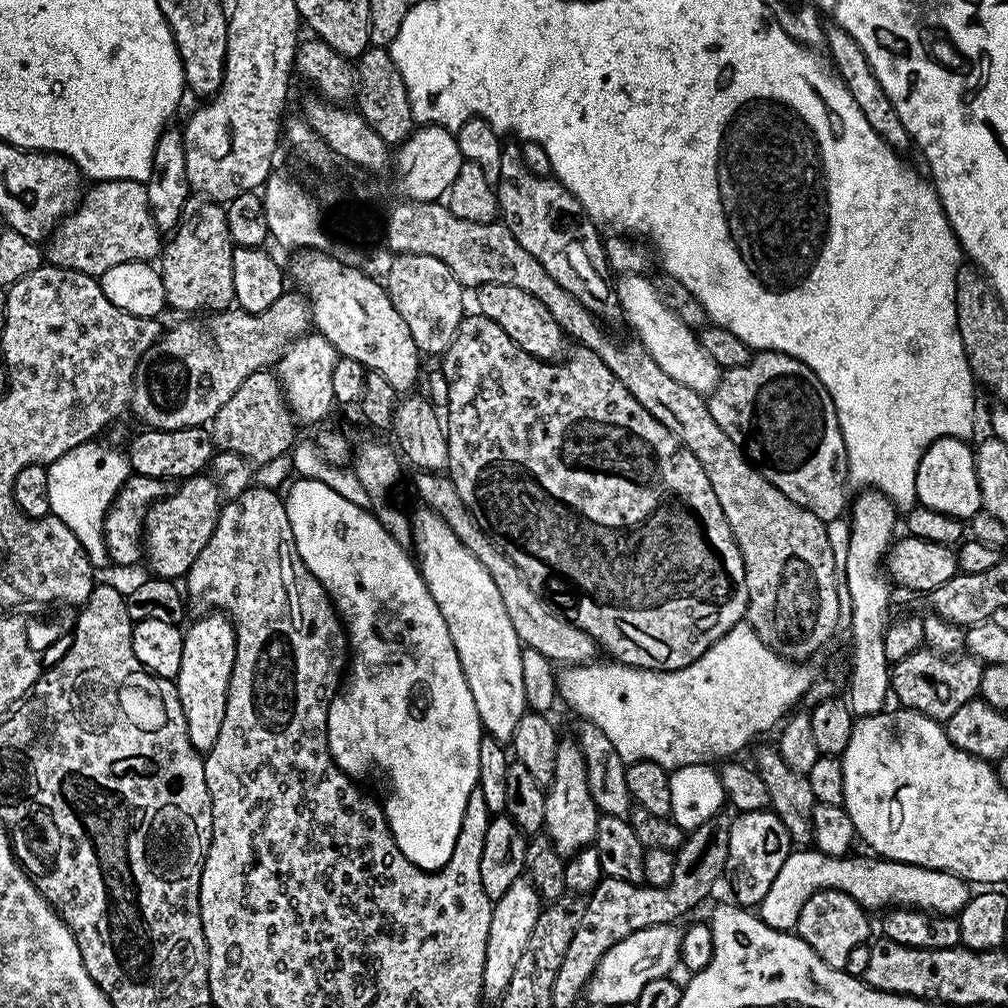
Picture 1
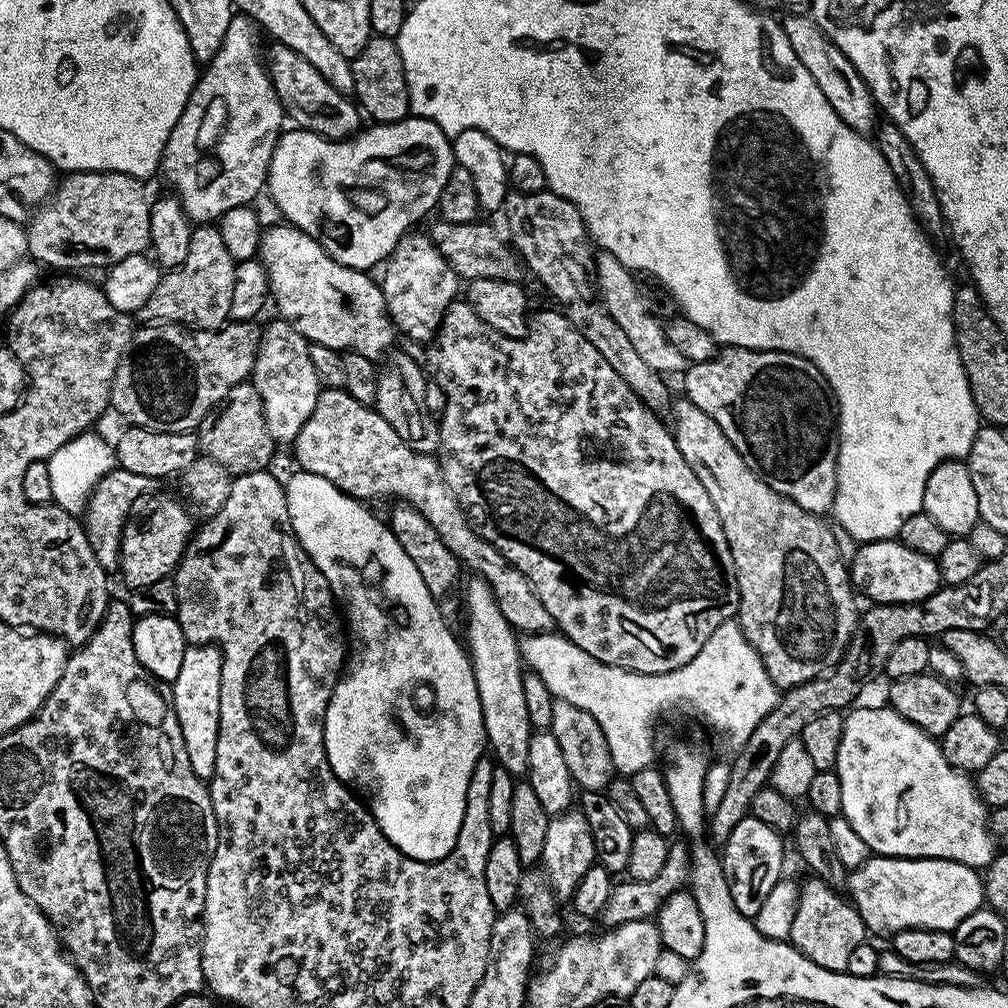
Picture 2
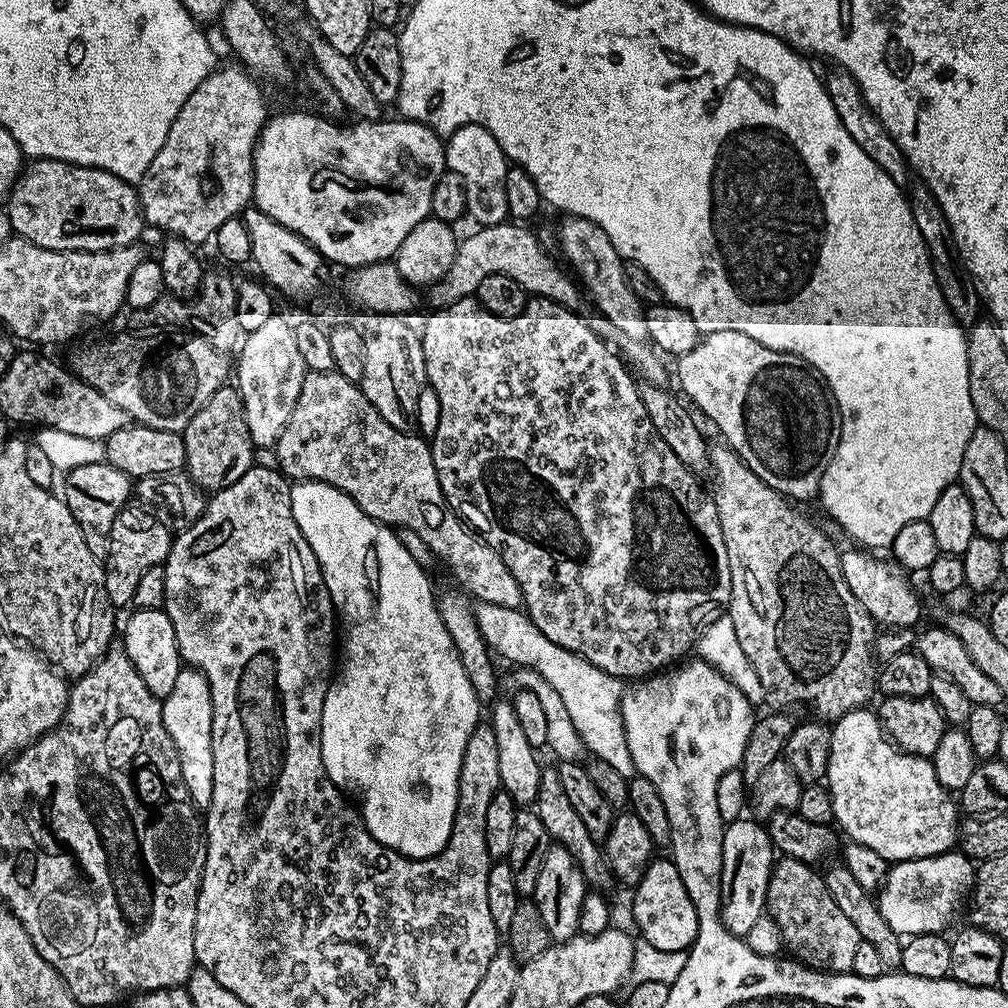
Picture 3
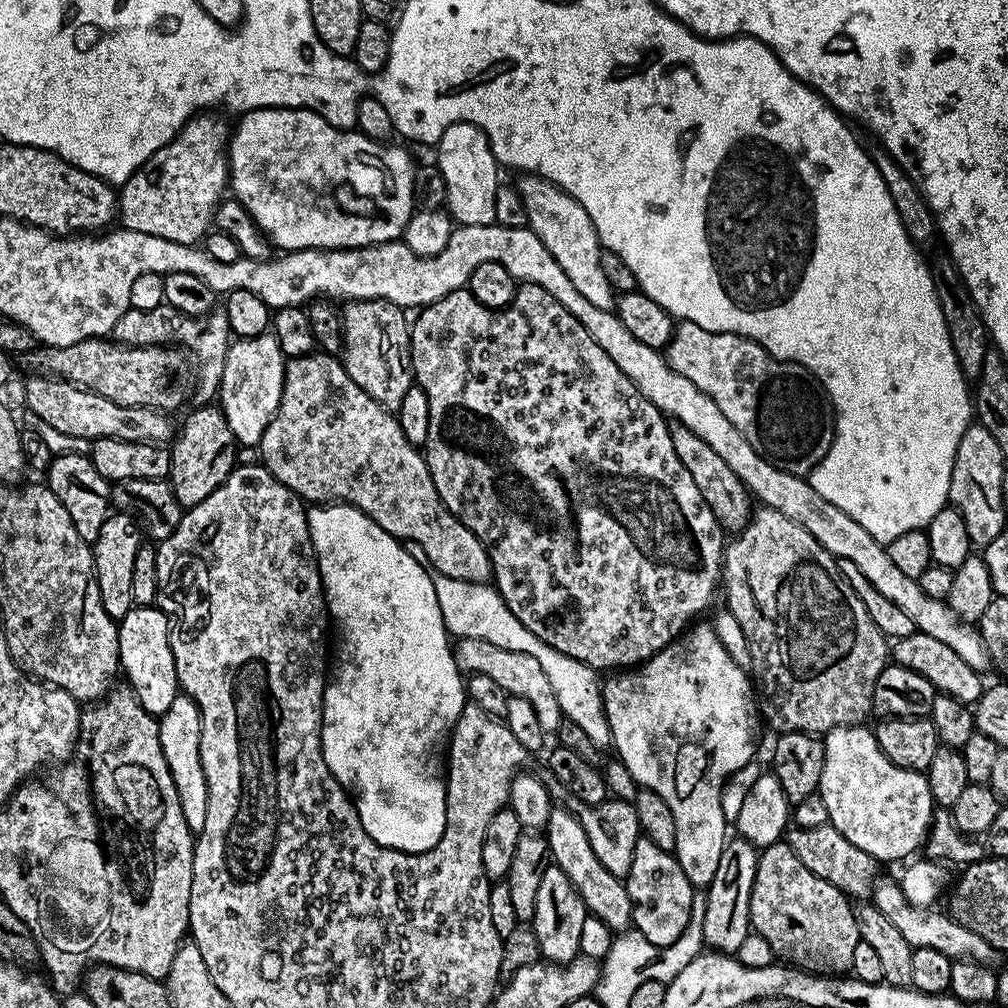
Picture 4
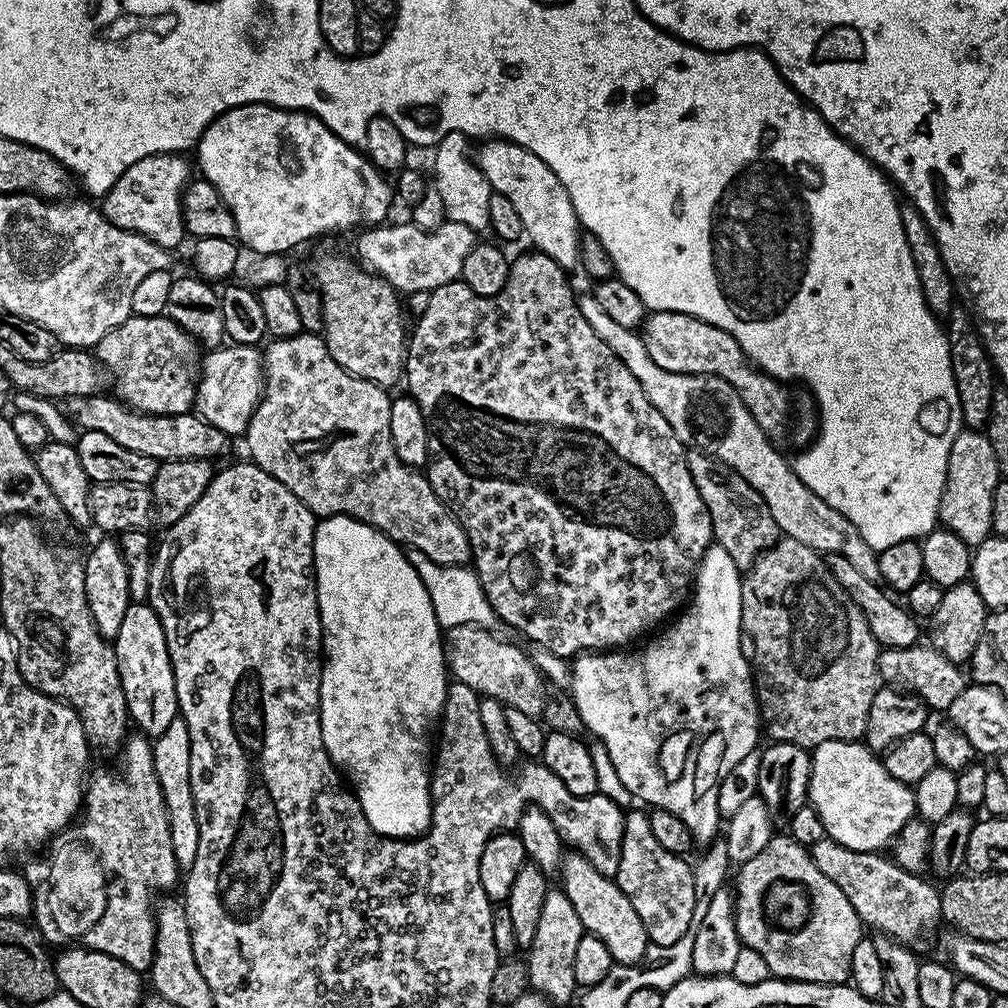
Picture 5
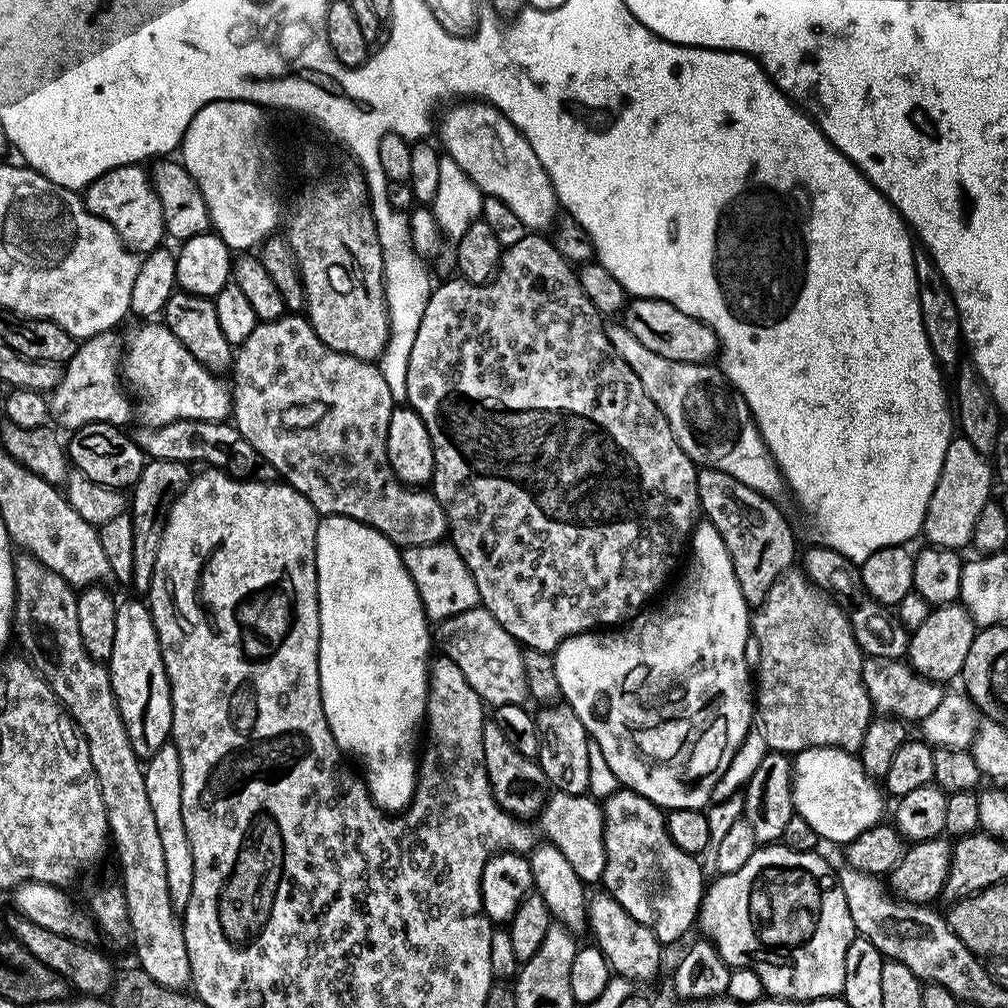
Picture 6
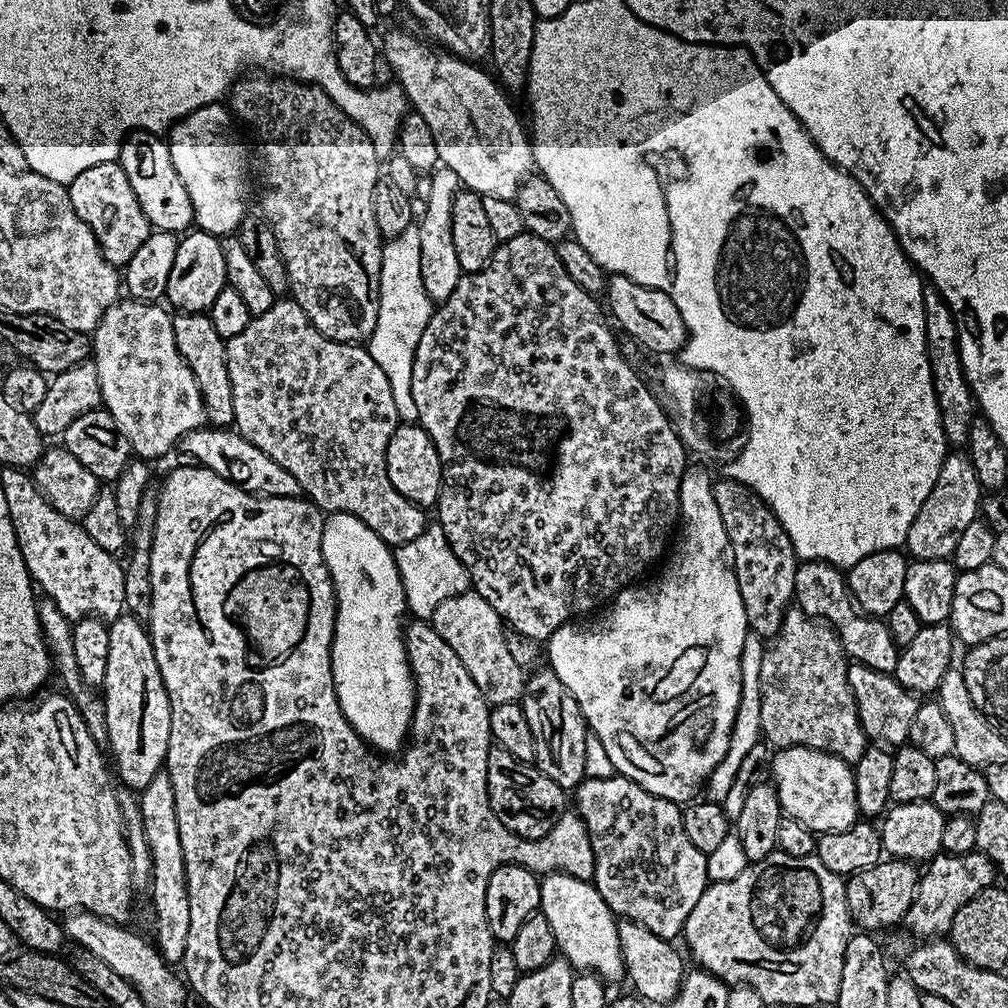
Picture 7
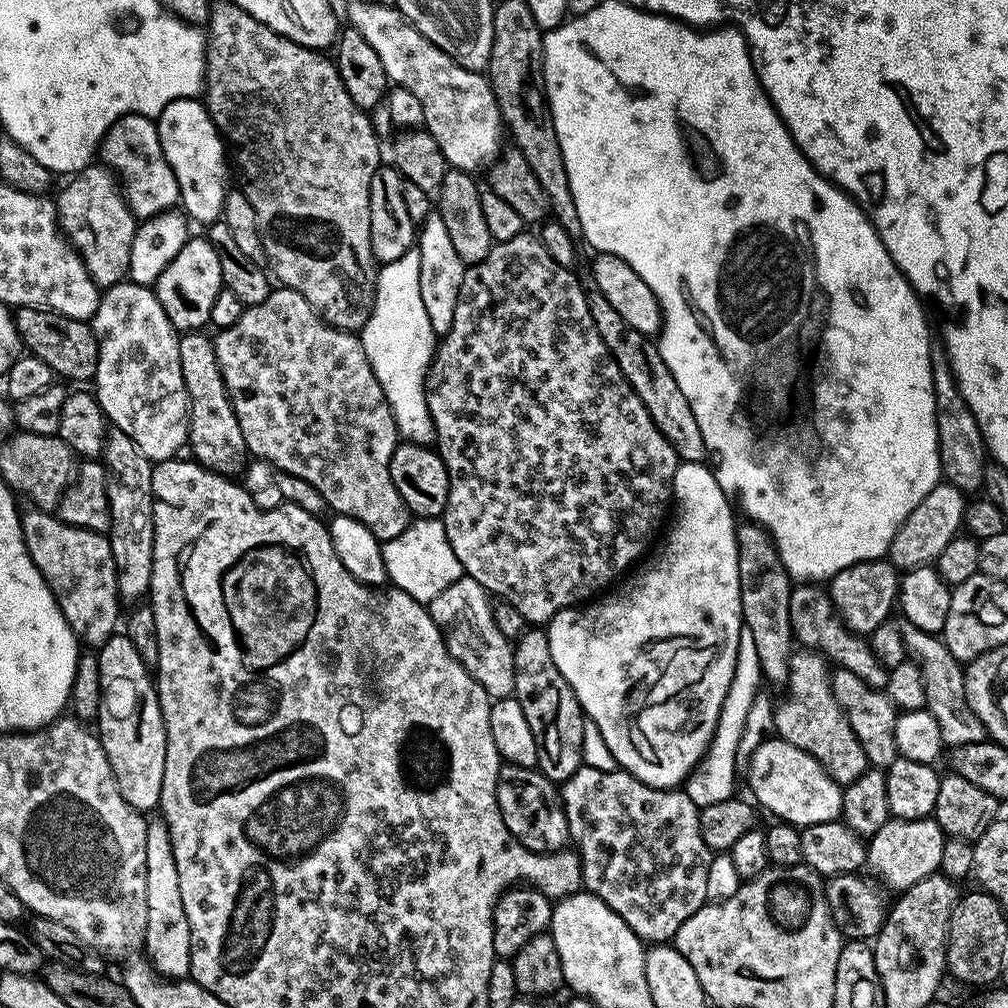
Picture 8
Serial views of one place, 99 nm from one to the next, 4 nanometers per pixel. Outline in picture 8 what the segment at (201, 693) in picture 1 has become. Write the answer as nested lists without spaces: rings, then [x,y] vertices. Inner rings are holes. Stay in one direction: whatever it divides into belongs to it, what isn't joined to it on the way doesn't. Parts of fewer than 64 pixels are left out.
[[[149,819],[146,826],[146,934],[143,951],[157,976],[165,980],[182,980],[190,973],[190,922],[186,922],[186,910],[182,906],[170,832],[163,819],[155,819]]]

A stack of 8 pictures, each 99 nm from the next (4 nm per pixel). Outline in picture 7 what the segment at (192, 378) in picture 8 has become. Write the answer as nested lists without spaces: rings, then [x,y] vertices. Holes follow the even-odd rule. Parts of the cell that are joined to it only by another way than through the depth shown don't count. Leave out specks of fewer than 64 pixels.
[[[180,312],[173,315],[172,322],[178,353],[186,366],[190,366],[200,387],[207,423],[218,428],[228,428],[234,421],[234,390],[230,386],[225,340],[218,334],[218,330],[214,330],[214,322],[205,313]]]

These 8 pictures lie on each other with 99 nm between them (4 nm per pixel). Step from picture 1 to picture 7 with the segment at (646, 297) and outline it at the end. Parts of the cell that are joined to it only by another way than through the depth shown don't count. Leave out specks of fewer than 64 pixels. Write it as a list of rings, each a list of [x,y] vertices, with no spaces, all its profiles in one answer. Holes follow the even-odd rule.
[[[404,32],[390,33],[384,44],[382,40],[382,56],[387,67],[389,64],[396,71],[395,79],[408,97],[409,105],[418,114],[422,114],[422,118],[426,118],[426,126],[430,126],[430,134],[434,134],[434,146],[438,150],[440,164],[454,170],[467,191],[476,192],[482,197],[515,200],[525,180],[534,172],[529,133],[525,125],[524,128],[520,125],[520,120],[508,101],[509,93],[491,75],[488,77],[482,69],[476,68],[480,66],[461,57],[443,55],[431,52],[426,45],[419,44],[414,37],[407,36]]]

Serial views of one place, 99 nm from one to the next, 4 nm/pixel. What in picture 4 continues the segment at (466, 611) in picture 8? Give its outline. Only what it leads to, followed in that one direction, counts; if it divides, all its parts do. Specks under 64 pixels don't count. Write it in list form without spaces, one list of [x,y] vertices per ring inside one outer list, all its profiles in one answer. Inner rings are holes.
[[[474,638],[457,639],[454,644],[454,655],[461,673],[485,676],[493,682],[498,682],[498,686],[502,686],[502,690],[506,690],[509,696],[526,698],[526,702],[530,702],[530,706],[538,714],[542,730],[546,734],[559,733],[562,713],[558,706],[558,698],[554,698],[554,690],[536,659],[530,658],[527,654],[507,652],[498,646],[490,646],[490,642]]]

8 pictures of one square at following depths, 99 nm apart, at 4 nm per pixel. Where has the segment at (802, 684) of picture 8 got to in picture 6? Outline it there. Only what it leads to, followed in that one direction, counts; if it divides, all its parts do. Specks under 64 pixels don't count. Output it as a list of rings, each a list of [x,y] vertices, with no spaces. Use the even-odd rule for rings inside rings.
[[[789,570],[770,586],[766,598],[758,605],[750,616],[750,636],[758,642],[760,658],[754,664],[754,720],[762,738],[766,738],[766,746],[773,752],[795,754],[807,748],[841,748],[844,752],[859,753],[862,738],[866,738],[866,726],[872,720],[874,709],[866,694],[866,686],[862,680],[862,666],[865,654],[854,638],[854,630],[850,626],[848,616],[838,607],[828,593],[823,592],[814,582],[810,582],[803,571]]]

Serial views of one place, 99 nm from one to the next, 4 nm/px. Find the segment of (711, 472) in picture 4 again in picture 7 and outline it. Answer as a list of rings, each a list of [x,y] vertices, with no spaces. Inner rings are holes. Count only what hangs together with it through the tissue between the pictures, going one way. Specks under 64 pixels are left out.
[[[727,478],[717,479],[712,485],[714,502],[718,502],[718,514],[722,514],[722,526],[726,526],[726,538],[730,538],[732,561],[738,578],[738,594],[742,594],[742,610],[746,610],[749,629],[761,638],[771,638],[780,632],[784,613],[794,600],[794,574],[798,557],[782,522],[768,507],[768,503],[744,484]]]

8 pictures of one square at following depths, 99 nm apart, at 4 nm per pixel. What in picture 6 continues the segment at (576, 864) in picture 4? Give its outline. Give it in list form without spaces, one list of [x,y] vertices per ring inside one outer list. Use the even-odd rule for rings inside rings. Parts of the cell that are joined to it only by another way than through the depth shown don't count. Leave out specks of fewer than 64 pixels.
[[[603,890],[587,897],[588,906],[587,927],[592,928],[592,936],[595,947],[604,951],[604,957],[607,958],[608,964],[612,967],[613,973],[617,976],[628,977],[632,982],[637,980],[648,980],[660,968],[660,951],[662,945],[660,939],[652,933],[642,922],[630,918],[622,906],[613,896],[609,896]]]

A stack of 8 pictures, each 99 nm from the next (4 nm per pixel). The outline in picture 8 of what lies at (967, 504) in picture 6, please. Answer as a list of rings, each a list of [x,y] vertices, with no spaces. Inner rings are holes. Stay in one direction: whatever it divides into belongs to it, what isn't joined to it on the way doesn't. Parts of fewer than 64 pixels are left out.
[[[941,482],[910,510],[906,522],[894,534],[894,538],[888,547],[887,559],[891,560],[897,570],[910,568],[923,568],[931,565],[946,550],[946,542],[950,542],[961,531],[964,523],[965,493],[960,492],[953,484]]]

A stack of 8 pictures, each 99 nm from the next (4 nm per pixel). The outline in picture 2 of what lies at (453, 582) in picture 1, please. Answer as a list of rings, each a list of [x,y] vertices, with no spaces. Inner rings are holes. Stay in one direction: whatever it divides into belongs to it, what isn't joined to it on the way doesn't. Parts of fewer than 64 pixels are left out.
[[[472,578],[469,584],[467,581],[462,592],[462,604],[466,612],[468,608],[468,625],[464,628],[468,635],[466,651],[472,661],[474,682],[482,702],[487,747],[493,752],[491,755],[499,767],[506,769],[514,778],[523,777],[528,770],[526,757],[534,729],[530,713],[526,711],[526,697],[522,695],[525,673],[520,672],[522,661],[517,635],[496,605],[494,594],[485,580]]]

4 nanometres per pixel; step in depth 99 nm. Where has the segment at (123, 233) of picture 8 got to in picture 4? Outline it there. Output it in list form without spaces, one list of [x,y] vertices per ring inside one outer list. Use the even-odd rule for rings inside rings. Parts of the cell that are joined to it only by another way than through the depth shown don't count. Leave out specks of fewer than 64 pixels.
[[[216,114],[193,116],[169,144],[159,148],[119,189],[118,220],[123,227],[142,234],[154,234],[154,238],[166,238],[179,244],[199,245],[203,241],[206,233],[213,227],[216,205],[225,199],[226,189],[230,184],[230,124],[212,115]]]

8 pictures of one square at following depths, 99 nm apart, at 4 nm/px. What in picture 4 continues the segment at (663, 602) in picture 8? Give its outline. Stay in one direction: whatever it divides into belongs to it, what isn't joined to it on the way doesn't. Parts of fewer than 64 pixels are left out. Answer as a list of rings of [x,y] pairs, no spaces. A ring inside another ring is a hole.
[[[711,623],[700,624],[689,627],[679,638],[667,644],[662,651],[654,654],[649,660],[645,660],[635,670],[620,670],[609,680],[605,679],[602,684],[602,695],[604,698],[604,713],[610,726],[612,735],[612,748],[618,760],[624,764],[626,770],[636,781],[640,788],[649,788],[658,798],[666,801],[666,806],[670,806],[670,814],[674,814],[674,826],[678,826],[678,842],[676,843],[676,861],[682,866],[682,874],[692,883],[693,889],[707,889],[708,883],[714,878],[714,870],[718,870],[718,858],[722,858],[722,850],[726,843],[724,827],[726,821],[722,814],[722,798],[720,790],[727,780],[741,770],[747,769],[752,760],[752,755],[756,752],[756,720],[758,724],[758,712],[754,707],[754,684],[749,673],[734,662],[730,654],[727,653],[726,646],[722,644],[715,627]]]

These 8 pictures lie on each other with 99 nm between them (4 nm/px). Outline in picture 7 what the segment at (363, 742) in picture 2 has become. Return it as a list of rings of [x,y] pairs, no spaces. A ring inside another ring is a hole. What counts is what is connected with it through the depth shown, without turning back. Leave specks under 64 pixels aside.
[[[334,512],[325,519],[322,530],[322,558],[328,567],[328,577],[336,591],[336,633],[332,636],[332,677],[336,687],[336,697],[340,703],[342,714],[350,722],[350,726],[362,737],[365,744],[371,746],[381,754],[396,754],[405,747],[410,736],[412,726],[412,711],[416,708],[416,686],[412,674],[412,668],[408,664],[408,651],[404,648],[404,627],[406,624],[406,605],[404,591],[398,574],[398,566],[393,549],[385,544],[384,540],[370,526],[366,526],[358,518],[354,518],[348,512]]]

